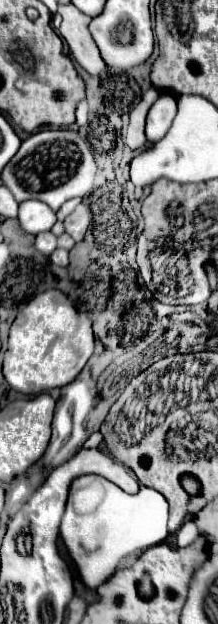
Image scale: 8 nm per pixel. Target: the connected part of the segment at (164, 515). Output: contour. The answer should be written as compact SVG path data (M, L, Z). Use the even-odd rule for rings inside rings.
M84 474L72 480L62 516L60 536L68 548L68 554L78 566L82 582L96 590L108 576L114 574L118 562L136 552L160 544L168 538L168 502L154 488L140 486L138 494L126 494L114 482Z

